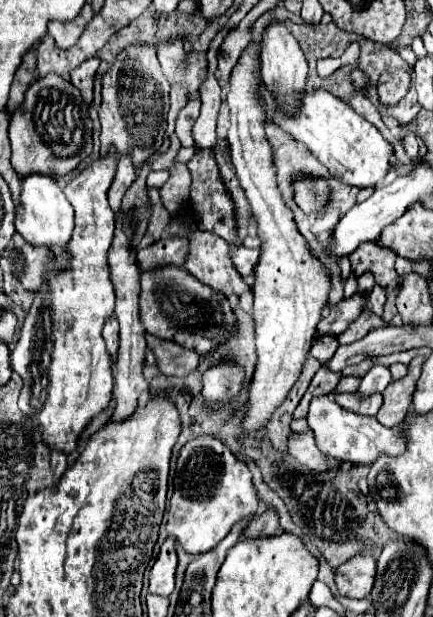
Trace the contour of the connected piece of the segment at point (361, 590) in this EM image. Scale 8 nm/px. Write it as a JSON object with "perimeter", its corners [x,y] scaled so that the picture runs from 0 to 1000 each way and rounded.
{"perimeter":[[[838,893],[834,900],[815,903],[811,909],[792,912],[774,922],[774,945],[783,955],[783,964],[838,971],[866,942],[866,906],[852,893]]]}

